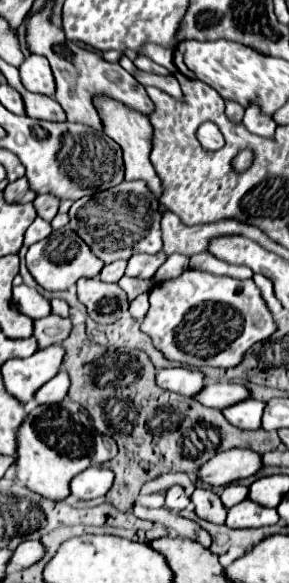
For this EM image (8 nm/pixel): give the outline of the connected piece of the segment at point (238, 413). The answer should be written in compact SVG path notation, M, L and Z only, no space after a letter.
M244 399L238 401L236 405L230 405L228 409L222 409L224 417L238 429L260 429L262 411L264 411L264 403L256 399Z

